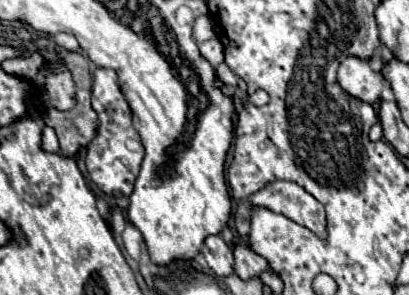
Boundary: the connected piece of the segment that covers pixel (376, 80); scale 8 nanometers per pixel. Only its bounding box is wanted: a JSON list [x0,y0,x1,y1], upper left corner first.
[337,56,385,104]

